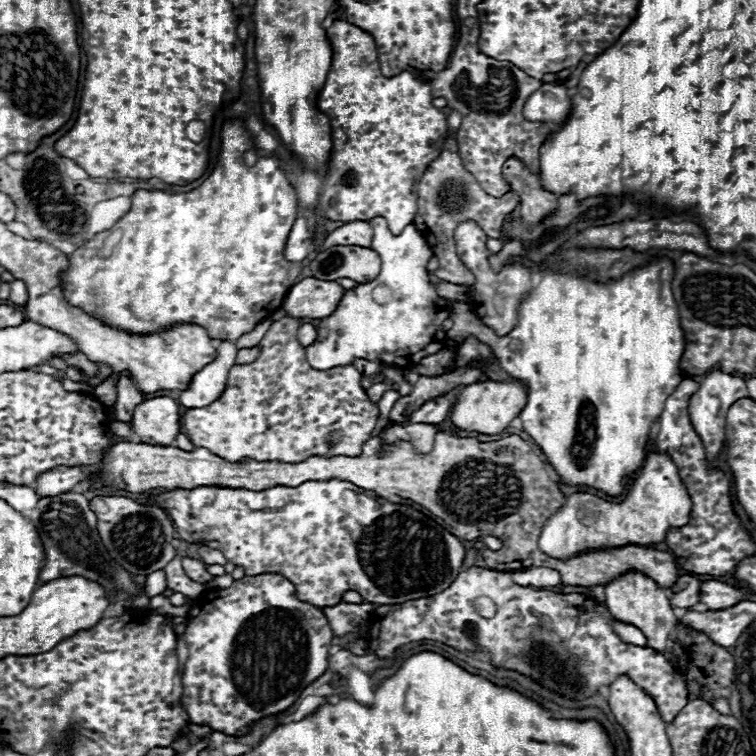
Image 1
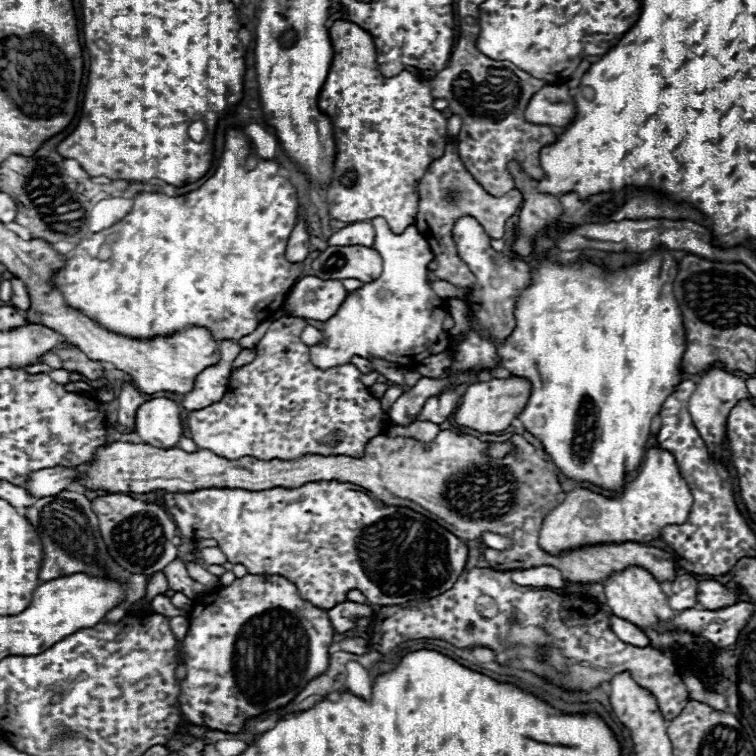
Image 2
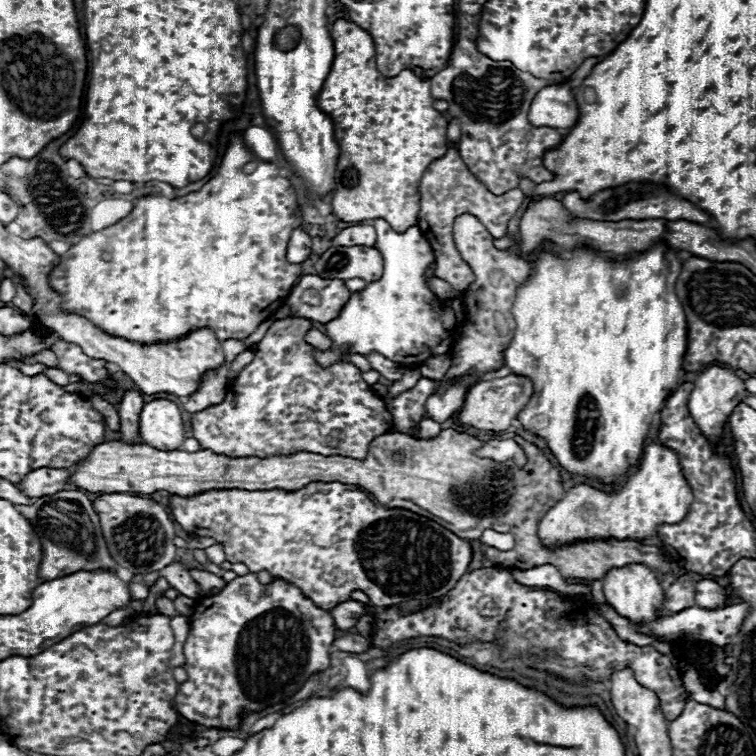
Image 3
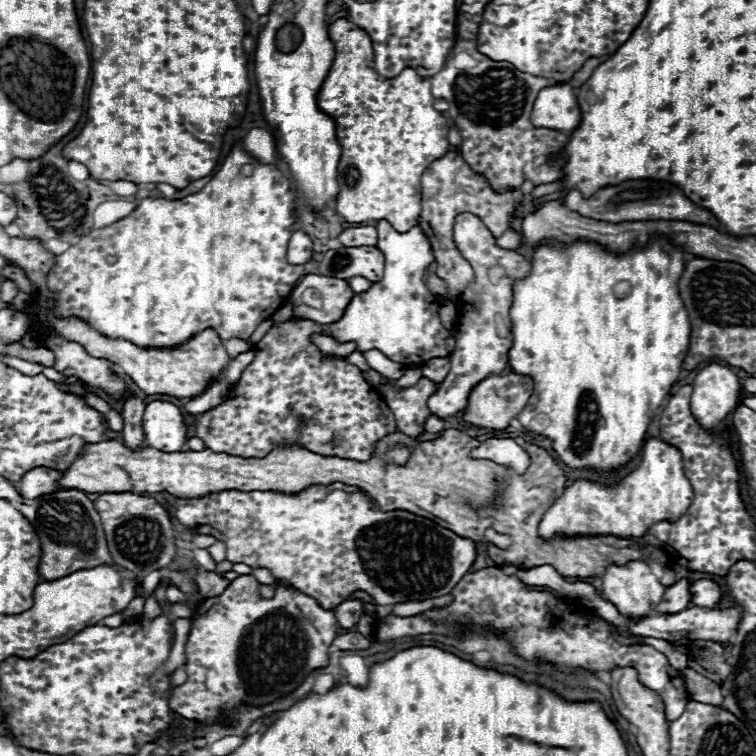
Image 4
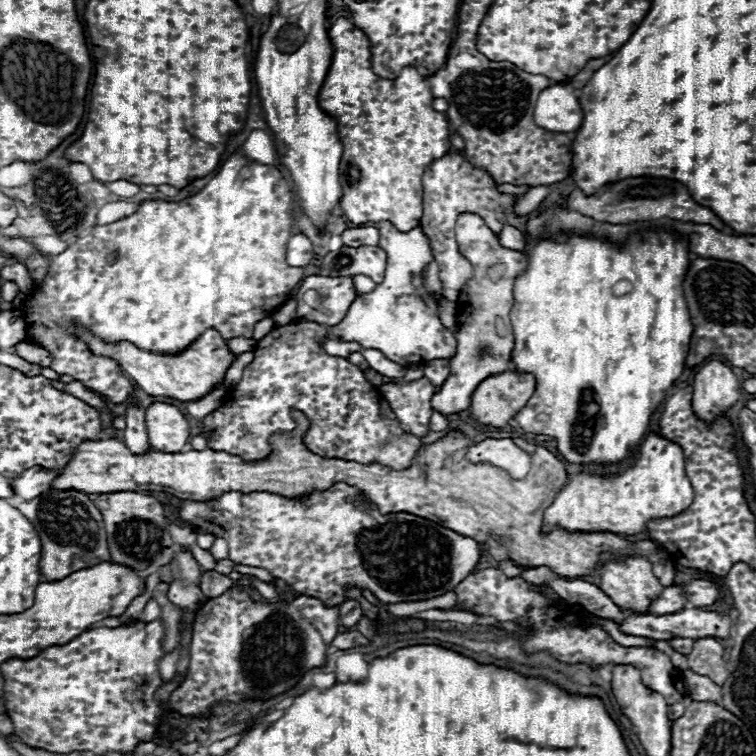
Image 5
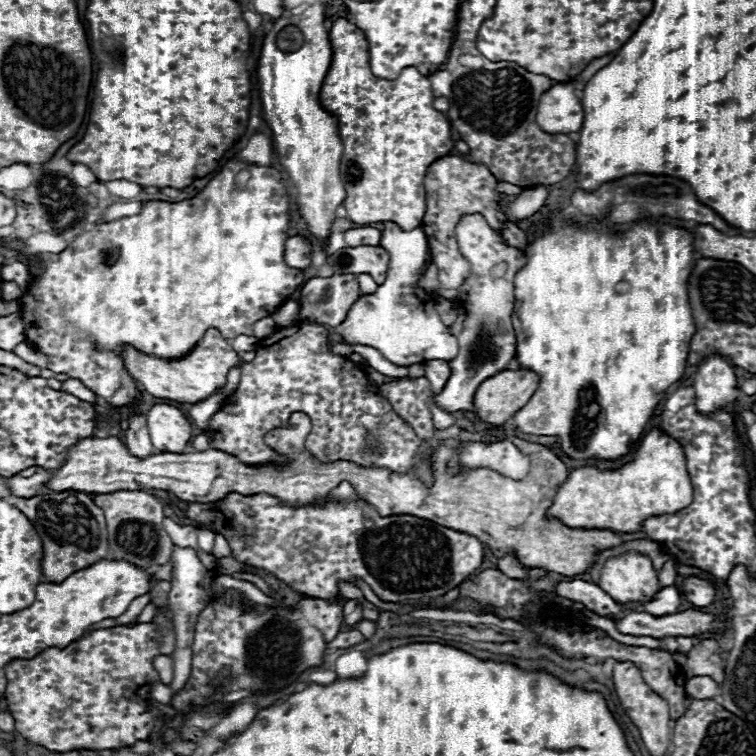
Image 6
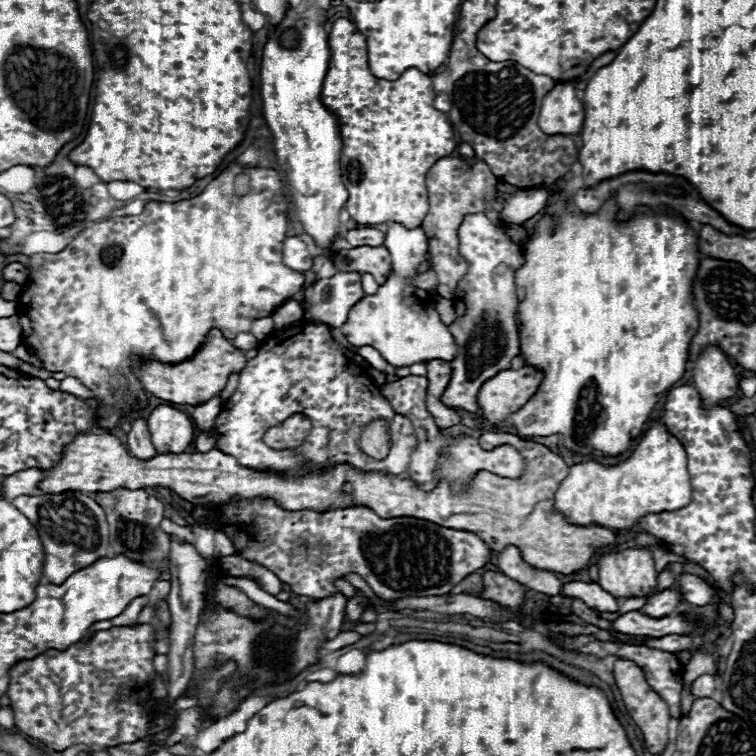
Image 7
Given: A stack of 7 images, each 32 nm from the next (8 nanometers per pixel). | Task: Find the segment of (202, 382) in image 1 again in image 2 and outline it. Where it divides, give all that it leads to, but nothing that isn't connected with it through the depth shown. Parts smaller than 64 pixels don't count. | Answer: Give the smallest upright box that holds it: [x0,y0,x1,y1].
[184,340,242,410]

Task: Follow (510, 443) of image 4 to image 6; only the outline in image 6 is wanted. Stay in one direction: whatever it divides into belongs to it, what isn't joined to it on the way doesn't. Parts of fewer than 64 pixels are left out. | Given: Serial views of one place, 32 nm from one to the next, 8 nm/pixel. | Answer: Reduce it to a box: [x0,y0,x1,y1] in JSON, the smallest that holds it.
[460,440,530,476]

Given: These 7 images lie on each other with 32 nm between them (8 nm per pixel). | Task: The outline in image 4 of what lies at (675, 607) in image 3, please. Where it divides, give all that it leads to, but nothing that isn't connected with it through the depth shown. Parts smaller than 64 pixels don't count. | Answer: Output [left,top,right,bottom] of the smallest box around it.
[658,578,692,614]

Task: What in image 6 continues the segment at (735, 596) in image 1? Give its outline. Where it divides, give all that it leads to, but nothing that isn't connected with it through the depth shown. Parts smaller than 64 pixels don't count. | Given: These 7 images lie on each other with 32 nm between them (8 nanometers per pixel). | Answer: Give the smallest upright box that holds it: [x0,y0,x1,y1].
[682,578,716,608]

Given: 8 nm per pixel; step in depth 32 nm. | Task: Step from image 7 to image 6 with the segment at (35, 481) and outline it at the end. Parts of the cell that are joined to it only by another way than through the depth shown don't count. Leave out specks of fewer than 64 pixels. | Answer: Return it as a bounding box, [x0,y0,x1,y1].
[8,468,52,496]

